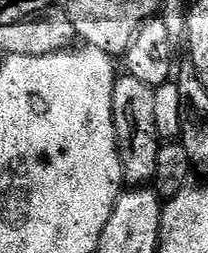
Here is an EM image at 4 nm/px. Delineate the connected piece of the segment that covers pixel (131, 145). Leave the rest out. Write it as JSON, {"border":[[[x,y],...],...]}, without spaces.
{"border":[[[127,75],[117,76],[112,100],[114,135],[124,176],[123,184],[128,187],[144,187],[153,180],[158,153],[162,144],[158,127],[154,127],[154,95],[152,89],[139,79]]]}

